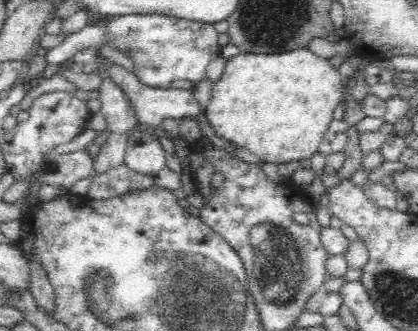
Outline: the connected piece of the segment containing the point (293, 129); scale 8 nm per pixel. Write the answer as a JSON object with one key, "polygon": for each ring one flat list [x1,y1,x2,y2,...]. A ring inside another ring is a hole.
{"polygon":[[307,47,280,54,244,54,230,57,222,75,213,81,213,91,204,110,216,136,244,147,262,163,280,167,293,161,306,160,319,151,322,139,332,123,334,109,343,100,343,80,338,68]]}

